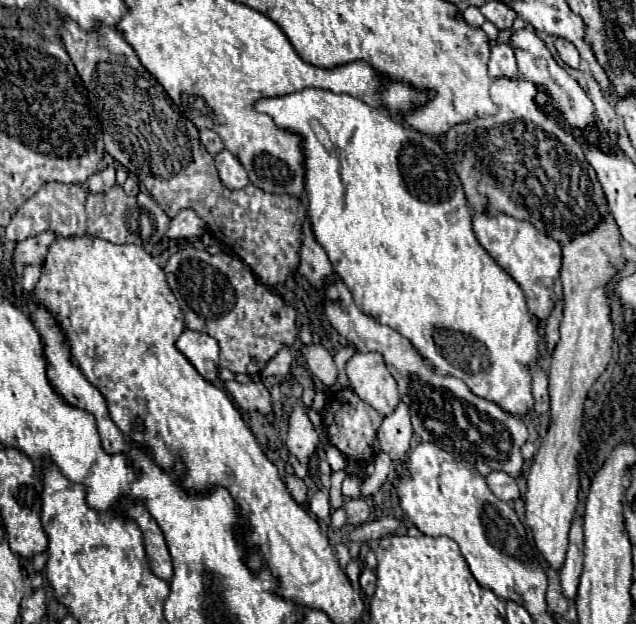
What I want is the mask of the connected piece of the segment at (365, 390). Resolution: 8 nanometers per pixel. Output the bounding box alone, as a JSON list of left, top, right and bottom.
[346,351,400,415]

